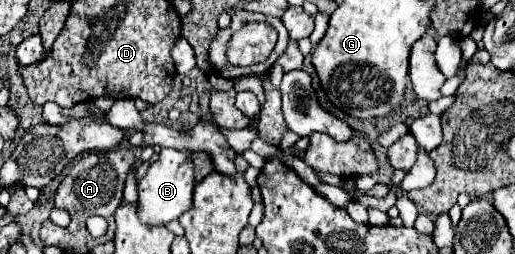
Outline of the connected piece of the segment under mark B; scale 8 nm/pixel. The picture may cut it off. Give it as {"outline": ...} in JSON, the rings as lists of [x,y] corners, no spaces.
{"outline":[[[162,149],[158,161],[150,165],[146,175],[138,181],[138,217],[142,223],[150,227],[164,227],[170,221],[178,219],[186,209],[192,205],[192,191],[194,191],[194,169],[190,161],[190,153]]]}

